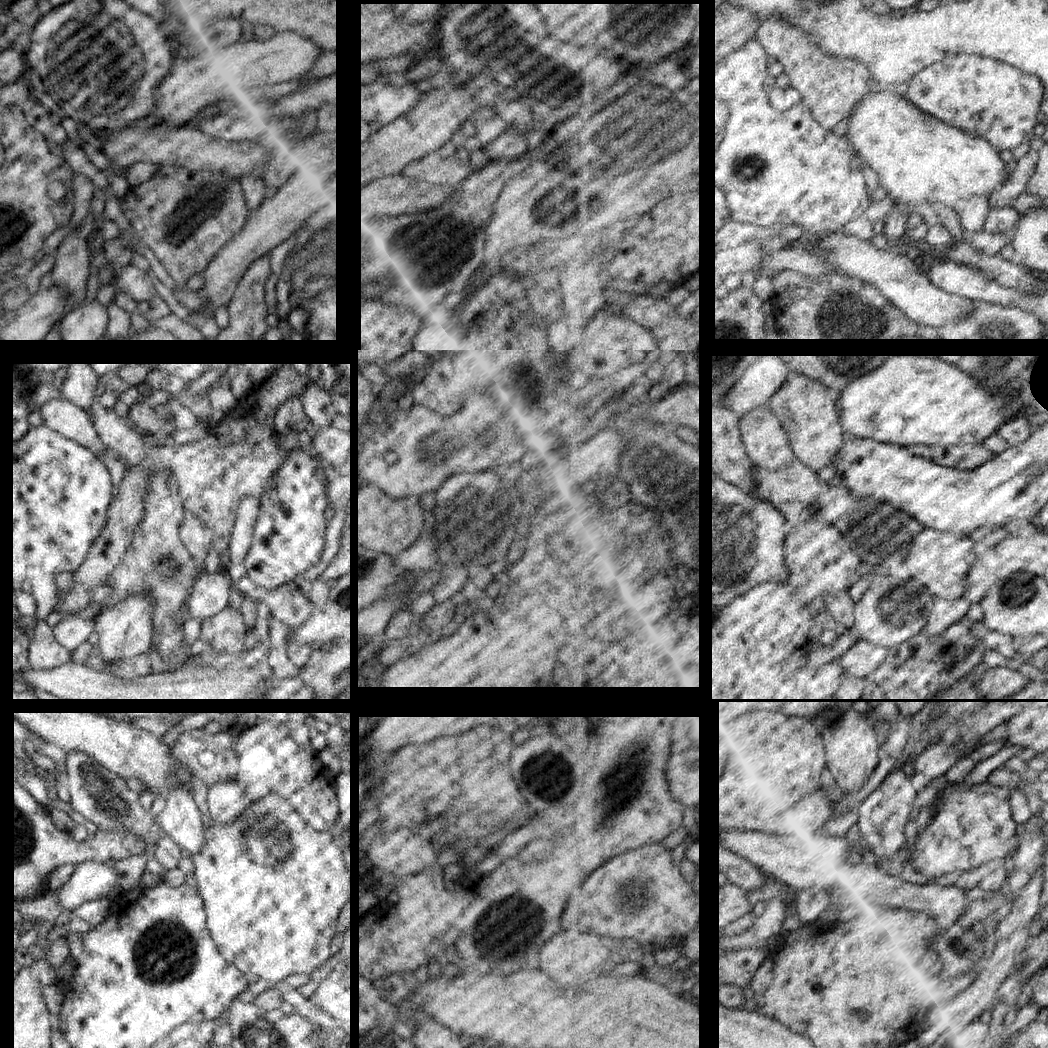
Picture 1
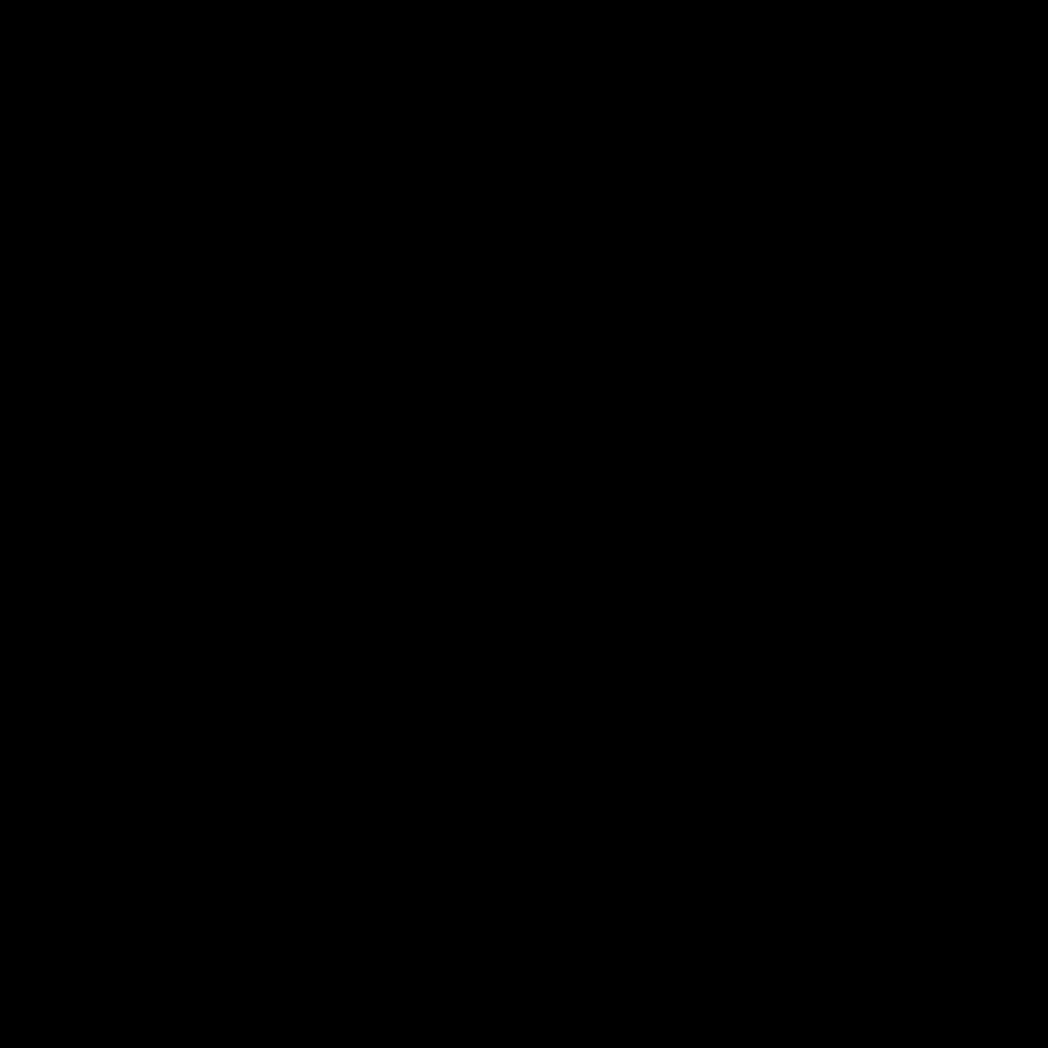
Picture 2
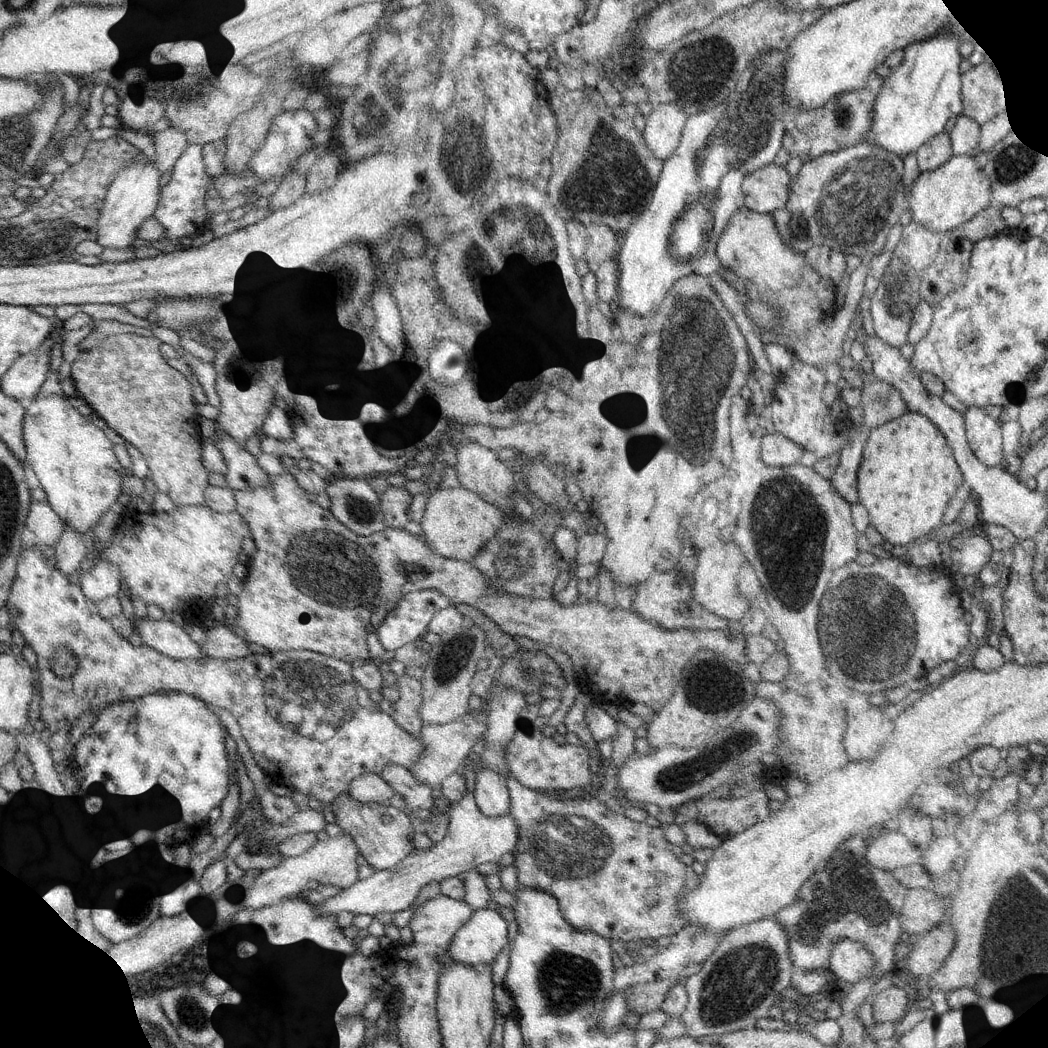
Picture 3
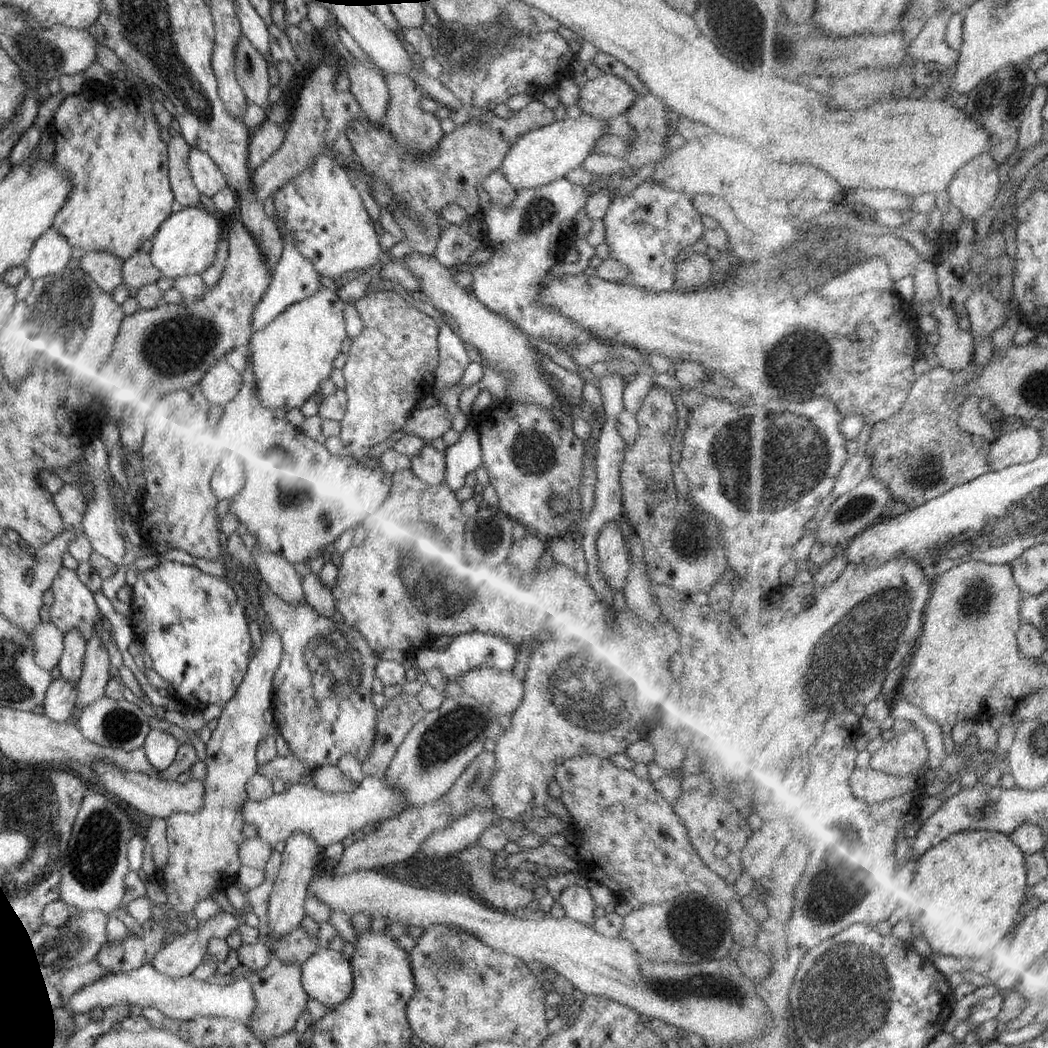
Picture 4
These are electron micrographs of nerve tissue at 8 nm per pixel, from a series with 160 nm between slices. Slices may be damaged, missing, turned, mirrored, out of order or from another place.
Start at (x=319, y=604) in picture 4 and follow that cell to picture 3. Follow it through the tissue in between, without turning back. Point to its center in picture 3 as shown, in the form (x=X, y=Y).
(x=222, y=643)

